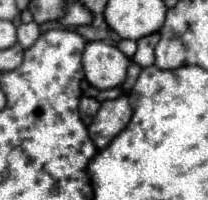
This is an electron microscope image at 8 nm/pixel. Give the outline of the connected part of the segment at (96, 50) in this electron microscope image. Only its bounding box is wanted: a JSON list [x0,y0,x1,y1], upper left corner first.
[83,42,129,90]

